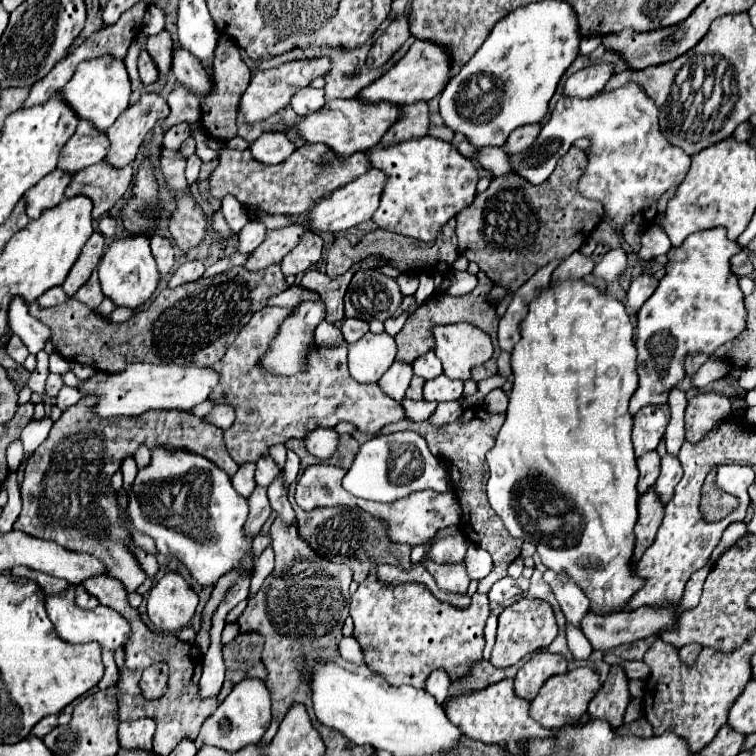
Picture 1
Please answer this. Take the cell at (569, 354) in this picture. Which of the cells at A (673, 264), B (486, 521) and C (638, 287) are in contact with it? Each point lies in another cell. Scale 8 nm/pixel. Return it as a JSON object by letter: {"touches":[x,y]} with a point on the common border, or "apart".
{"A":{"touches":[634,369]},"B":{"touches":[486,484]},"C":{"touches":[627,311]}}

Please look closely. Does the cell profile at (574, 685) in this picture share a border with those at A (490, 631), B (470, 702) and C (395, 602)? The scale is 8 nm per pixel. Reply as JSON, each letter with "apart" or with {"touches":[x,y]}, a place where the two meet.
{"A":"apart","B":{"touches":[536,720]},"C":"apart"}

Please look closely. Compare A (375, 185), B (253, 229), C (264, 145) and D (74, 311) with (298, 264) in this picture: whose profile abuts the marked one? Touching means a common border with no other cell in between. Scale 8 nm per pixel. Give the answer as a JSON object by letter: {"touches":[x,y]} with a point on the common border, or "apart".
{"A":{"touches":[314,230]},"B":"apart","C":"apart","D":{"touches":[281,269]}}

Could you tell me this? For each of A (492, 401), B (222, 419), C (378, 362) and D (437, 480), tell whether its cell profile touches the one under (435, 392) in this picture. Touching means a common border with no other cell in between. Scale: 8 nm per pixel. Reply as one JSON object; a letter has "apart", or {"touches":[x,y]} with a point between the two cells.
{"A":"apart","B":"apart","C":"apart","D":"apart"}

